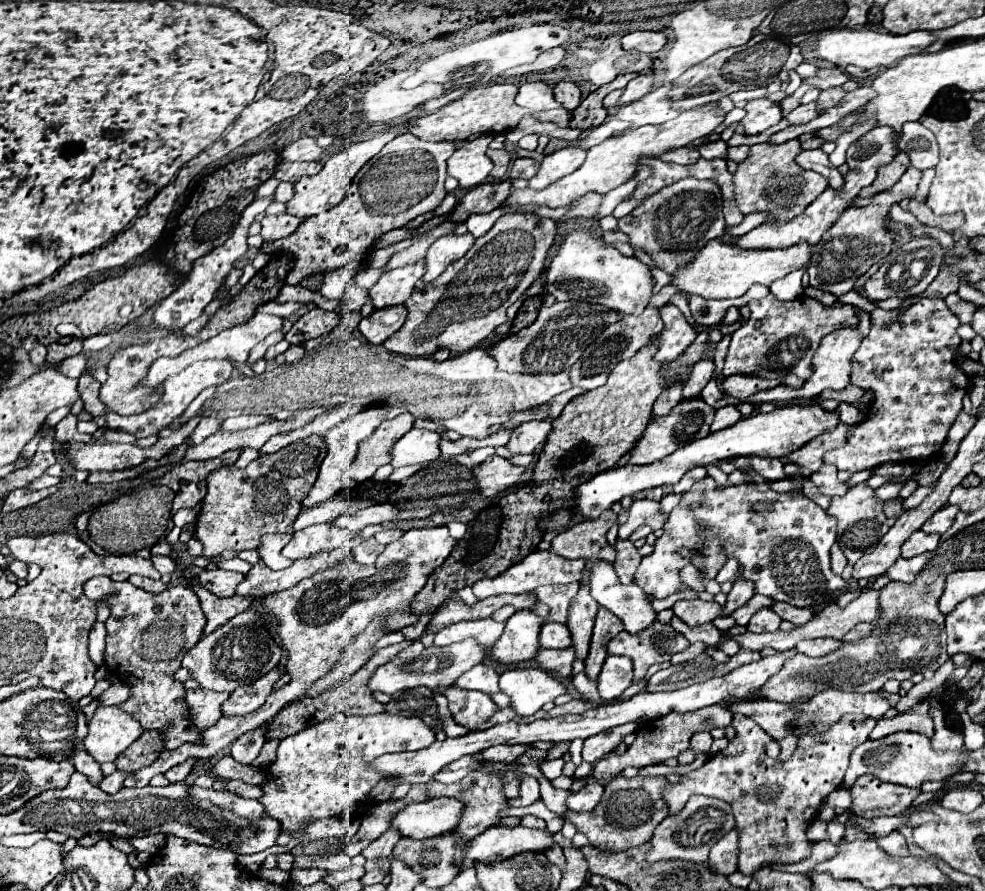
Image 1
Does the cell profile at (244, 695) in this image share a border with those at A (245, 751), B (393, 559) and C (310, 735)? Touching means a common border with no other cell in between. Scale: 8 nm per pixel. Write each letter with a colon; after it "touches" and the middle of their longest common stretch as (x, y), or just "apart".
A: apart
B: touches (253, 710)
C: apart

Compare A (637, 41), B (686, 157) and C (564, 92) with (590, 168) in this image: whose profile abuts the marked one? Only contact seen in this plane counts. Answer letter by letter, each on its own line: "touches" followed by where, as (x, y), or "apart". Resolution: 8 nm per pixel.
A: apart
B: touches (674, 147)
C: apart

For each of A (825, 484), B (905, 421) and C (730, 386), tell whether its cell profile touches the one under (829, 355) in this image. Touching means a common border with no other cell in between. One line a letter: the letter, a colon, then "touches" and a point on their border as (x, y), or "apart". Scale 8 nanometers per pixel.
A: apart
B: touches (853, 359)
C: touches (763, 390)

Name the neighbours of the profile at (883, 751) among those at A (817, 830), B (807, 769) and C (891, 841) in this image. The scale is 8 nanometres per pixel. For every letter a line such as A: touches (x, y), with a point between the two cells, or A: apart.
A: apart
B: touches (849, 758)
C: apart

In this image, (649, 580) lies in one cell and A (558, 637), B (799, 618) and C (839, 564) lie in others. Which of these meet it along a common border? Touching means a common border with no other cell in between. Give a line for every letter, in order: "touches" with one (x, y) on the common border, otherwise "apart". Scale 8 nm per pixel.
A: apart
B: touches (793, 604)
C: touches (830, 561)

